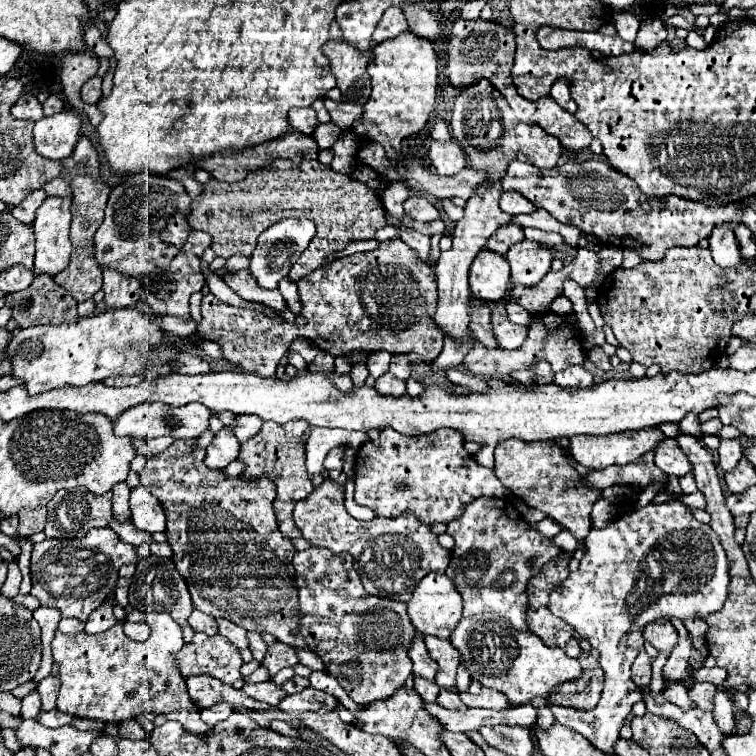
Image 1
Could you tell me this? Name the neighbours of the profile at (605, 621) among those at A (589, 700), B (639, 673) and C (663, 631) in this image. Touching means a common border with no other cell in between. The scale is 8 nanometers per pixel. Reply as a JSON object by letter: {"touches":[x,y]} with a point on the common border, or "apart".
{"A":{"touches":[600,692]},"B":{"touches":[631,671]},"C":{"touches":[652,621]}}

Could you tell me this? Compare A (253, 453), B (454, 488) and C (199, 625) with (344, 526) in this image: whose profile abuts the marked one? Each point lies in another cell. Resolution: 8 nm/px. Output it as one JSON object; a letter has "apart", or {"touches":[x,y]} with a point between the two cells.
{"A":{"touches":[293,515]},"B":{"touches":[404,512]},"C":"apart"}

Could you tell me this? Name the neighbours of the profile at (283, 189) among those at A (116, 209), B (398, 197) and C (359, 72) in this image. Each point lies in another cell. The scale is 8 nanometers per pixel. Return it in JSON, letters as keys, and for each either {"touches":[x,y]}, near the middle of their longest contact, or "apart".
{"A":{"touches":[186,216]},"B":{"touches":[382,202]},"C":"apart"}

